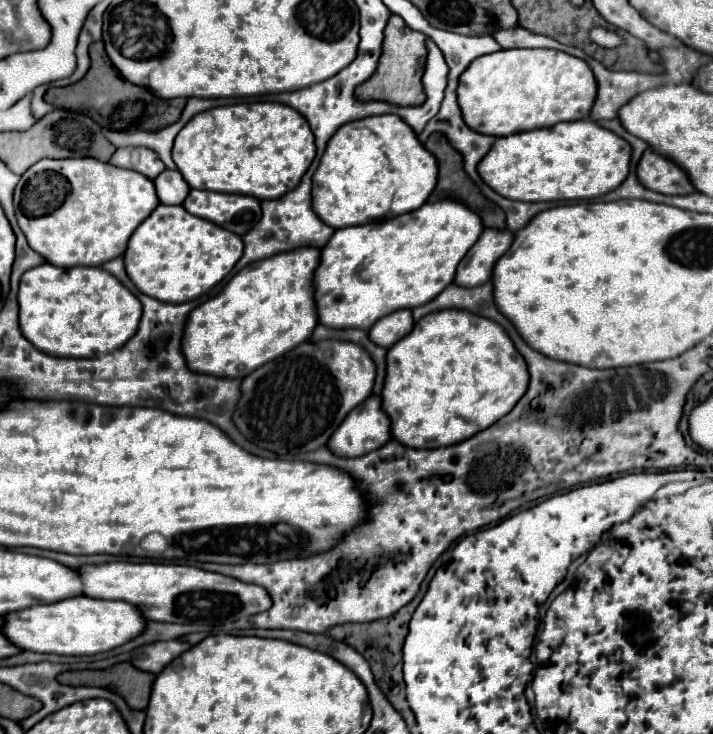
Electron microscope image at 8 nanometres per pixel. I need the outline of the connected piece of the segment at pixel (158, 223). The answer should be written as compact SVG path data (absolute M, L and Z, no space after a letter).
M160 204L130 236L124 254L126 272L136 288L160 302L188 302L210 292L242 258L240 236L188 214L182 206Z

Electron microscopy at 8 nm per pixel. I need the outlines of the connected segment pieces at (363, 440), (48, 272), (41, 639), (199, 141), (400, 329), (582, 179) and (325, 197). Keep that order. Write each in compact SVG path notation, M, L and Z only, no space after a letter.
M372 394L336 428L328 446L338 456L356 458L384 446L390 438L390 418L382 408L382 398Z
M52 264L24 272L18 292L20 330L42 352L50 356L90 358L108 354L138 330L140 300L102 268L60 268Z
M84 596L48 606L32 606L30 610L20 610L4 618L4 636L22 650L64 656L90 656L114 650L140 636L148 624L140 610L128 602Z
M254 102L252 108L246 104L220 106L196 114L176 136L172 158L178 170L184 174L184 180L190 188L212 190L212 192L230 192L230 194L248 194L258 200L272 200L284 196L288 190L294 190L312 164L316 156L314 134L306 118L284 104L274 102Z
M396 310L396 314L388 314L388 318L380 318L380 322L372 326L370 338L378 346L388 348L394 342L398 342L400 338L404 338L404 334L412 330L412 326L414 326L412 310Z
M576 120L576 122L558 122L548 128L536 128L512 136L498 138L492 150L482 158L478 172L488 186L492 186L498 194L510 200L522 202L552 202L552 200L592 200L612 192L630 170L630 154L632 148L624 138L616 138L612 130L604 130L600 124L592 120Z
M394 114L368 116L364 120L348 122L330 138L320 166L312 178L312 206L316 214L332 228L358 226L374 220L388 220L406 212L420 208L438 180L438 162L424 144L418 140L418 134Z

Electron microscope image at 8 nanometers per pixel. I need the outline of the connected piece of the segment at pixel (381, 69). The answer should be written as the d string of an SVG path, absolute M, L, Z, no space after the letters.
M396 14L390 16L384 36L386 38L384 38L384 48L382 48L378 68L366 82L362 82L356 88L356 96L360 100L386 100L400 106L422 104L426 100L424 86L422 86L422 74L424 74L424 64L428 56L426 36L422 32L414 32L412 28L408 28L404 20Z

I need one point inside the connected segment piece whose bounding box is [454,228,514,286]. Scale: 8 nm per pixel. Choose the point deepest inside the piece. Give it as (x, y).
(477, 267)

